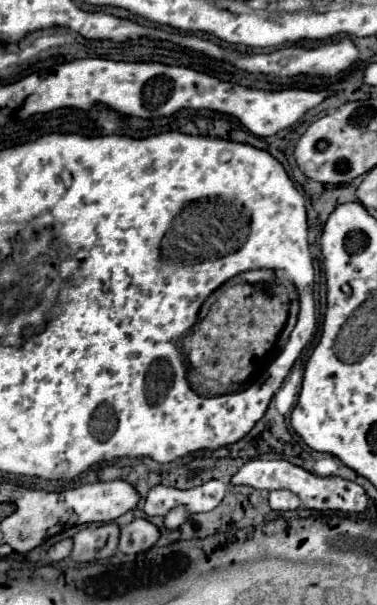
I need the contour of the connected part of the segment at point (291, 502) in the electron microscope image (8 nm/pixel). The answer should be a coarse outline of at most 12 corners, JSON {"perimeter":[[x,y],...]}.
{"perimeter":[[279,489],[269,493],[269,505],[275,511],[299,507],[291,491]]}

